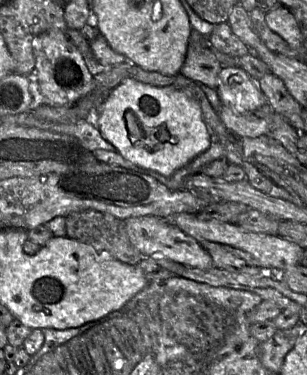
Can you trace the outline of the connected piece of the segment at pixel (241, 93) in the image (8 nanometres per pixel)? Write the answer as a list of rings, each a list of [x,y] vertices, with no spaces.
[[[240,66],[221,67],[216,92],[221,103],[237,114],[259,111],[268,104],[257,81]]]

